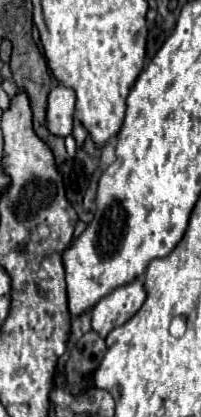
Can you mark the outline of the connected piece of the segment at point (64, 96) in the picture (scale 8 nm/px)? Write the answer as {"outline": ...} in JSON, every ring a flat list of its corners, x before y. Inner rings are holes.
{"outline":[[56,86,48,96,48,130,66,138,72,132,76,94,66,86]]}

